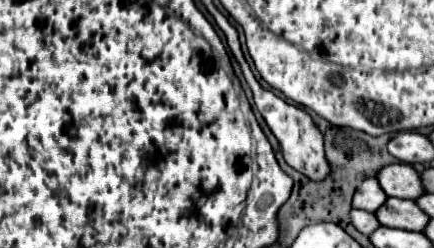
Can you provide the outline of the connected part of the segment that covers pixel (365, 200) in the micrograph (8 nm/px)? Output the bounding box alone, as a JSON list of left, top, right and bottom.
[353,177,387,213]

